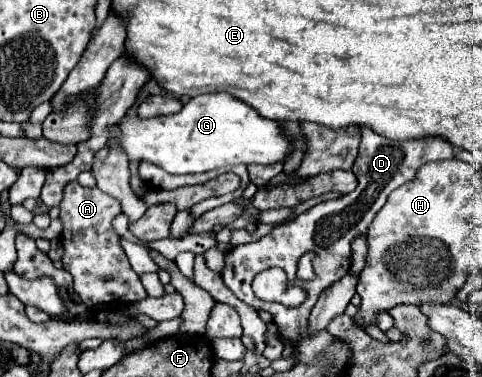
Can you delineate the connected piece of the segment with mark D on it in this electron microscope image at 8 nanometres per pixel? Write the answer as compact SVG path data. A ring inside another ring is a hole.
M365 127L361 129L361 133L363 137L361 137L361 147L359 147L359 157L353 165L353 173L359 181L355 191L343 195L341 199L319 203L307 213L301 213L297 219L273 227L273 231L265 235L263 239L249 243L249 245L233 247L225 255L225 269L221 271L225 285L247 305L269 311L279 329L279 335L283 339L293 341L295 345L299 345L303 341L303 335L307 333L307 319L319 295L349 273L351 255L353 255L351 243L355 237L367 235L367 229L373 223L375 215L385 205L387 195L393 189L401 187L403 183L411 181L423 163L445 161L453 157L453 147L449 143L443 143L443 139L419 139L419 141L399 143L399 141L383 139L381 135L375 135L375 131L367 131ZM305 253L315 253L313 269L317 277L313 281L297 281L295 277L297 261ZM271 267L281 267L283 271L287 271L289 284L299 285L301 289L307 291L307 299L299 307L285 307L279 303L271 303L255 297L251 289L253 277Z

